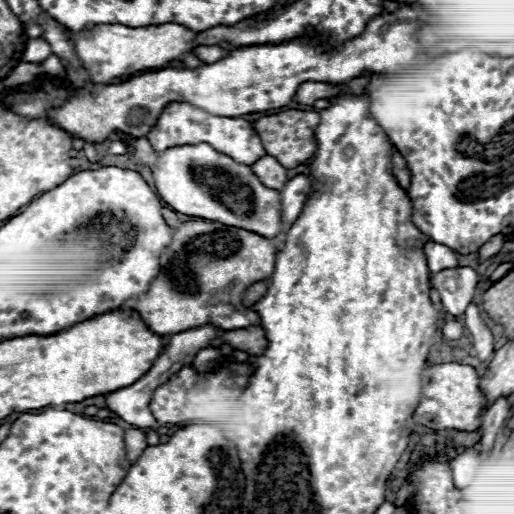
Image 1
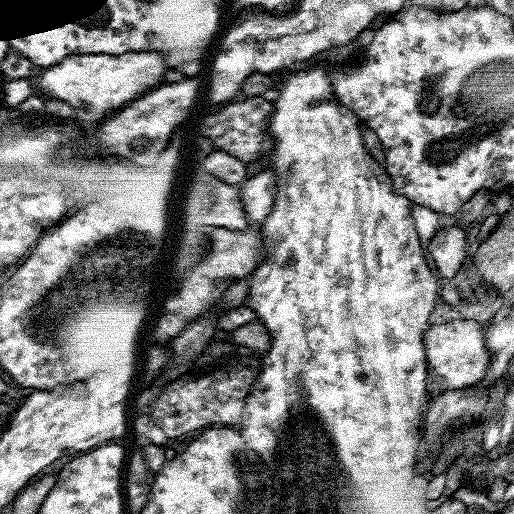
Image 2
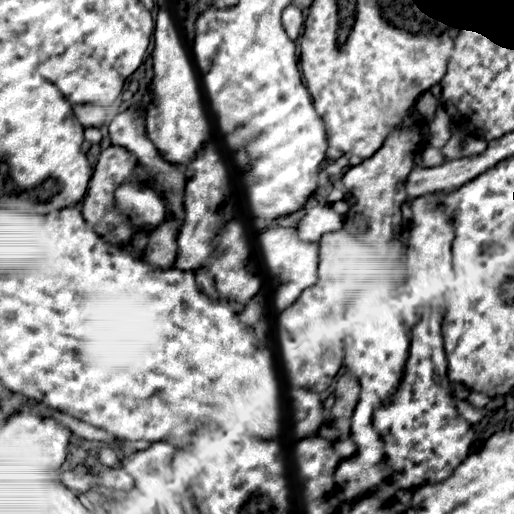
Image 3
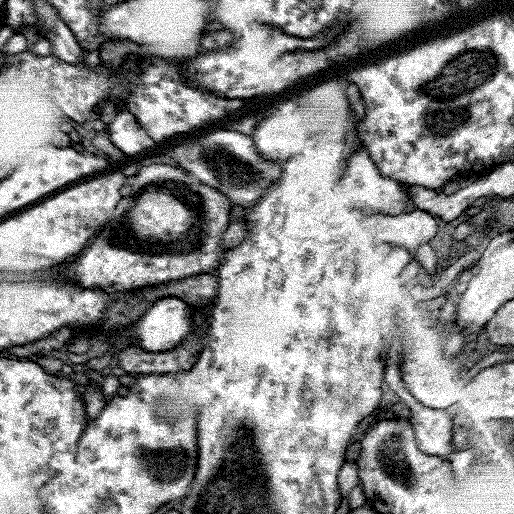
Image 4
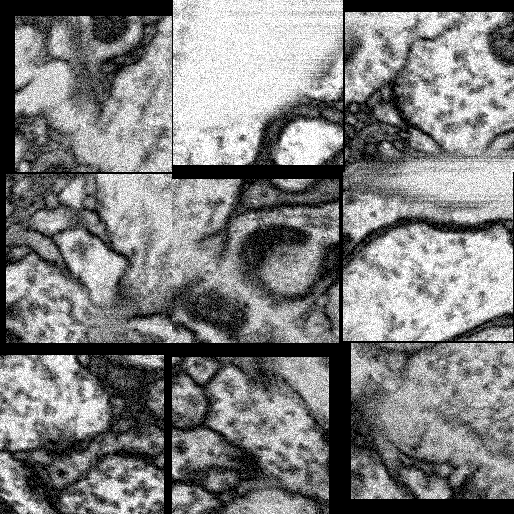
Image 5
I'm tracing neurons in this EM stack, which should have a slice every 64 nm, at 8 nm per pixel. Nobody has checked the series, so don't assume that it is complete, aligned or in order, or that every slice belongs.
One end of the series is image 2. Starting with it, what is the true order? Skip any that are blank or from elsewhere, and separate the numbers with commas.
2, 1, 3, 4, 5

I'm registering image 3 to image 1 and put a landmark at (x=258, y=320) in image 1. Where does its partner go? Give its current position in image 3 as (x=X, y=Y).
(x=175, y=270)

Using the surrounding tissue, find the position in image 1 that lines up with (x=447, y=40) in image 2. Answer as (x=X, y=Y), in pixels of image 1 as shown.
(x=495, y=81)

